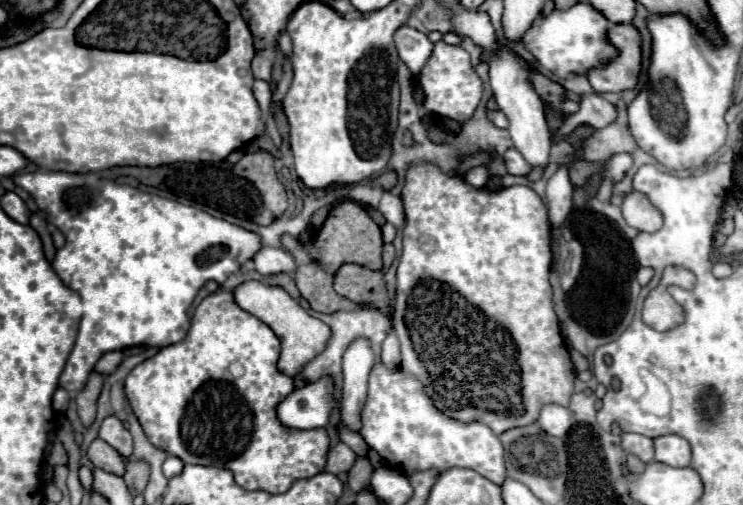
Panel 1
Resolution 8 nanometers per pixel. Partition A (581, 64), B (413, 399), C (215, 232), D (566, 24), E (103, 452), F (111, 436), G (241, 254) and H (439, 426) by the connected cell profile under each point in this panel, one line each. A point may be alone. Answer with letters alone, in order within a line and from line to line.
A D
B H
C G
E
F

